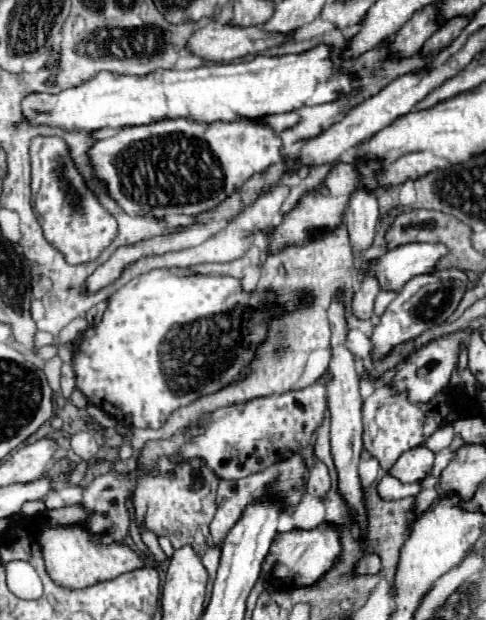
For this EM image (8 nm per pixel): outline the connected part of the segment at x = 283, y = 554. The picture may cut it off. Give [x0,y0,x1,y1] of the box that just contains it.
[262,522,342,592]

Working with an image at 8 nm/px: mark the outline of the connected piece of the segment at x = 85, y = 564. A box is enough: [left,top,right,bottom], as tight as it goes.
[40,526,144,588]

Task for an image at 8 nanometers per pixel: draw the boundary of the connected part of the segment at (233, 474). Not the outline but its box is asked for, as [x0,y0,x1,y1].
[182,382,328,478]

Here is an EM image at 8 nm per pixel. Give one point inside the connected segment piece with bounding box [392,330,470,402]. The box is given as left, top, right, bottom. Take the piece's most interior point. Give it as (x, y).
(430, 368)

